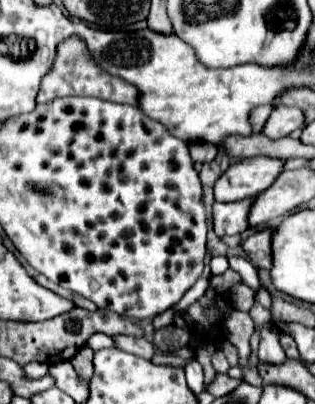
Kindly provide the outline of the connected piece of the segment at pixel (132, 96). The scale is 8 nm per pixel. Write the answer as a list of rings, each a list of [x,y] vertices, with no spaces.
[[[71,38],[59,44],[55,66],[43,78],[37,102],[49,102],[61,96],[95,96],[95,98],[103,98],[103,100],[119,102],[119,104],[133,104],[133,106],[137,104],[137,88],[121,78],[109,76],[95,62],[91,62],[91,56],[87,54],[87,46],[81,38]]]

